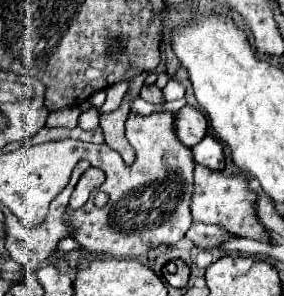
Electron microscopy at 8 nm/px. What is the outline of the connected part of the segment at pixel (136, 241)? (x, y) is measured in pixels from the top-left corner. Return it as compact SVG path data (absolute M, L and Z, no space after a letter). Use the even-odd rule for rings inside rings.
M131 112L125 122L125 136L135 150L135 162L131 166L107 144L74 139L43 143L45 152L41 152L41 156L85 156L85 160L107 174L107 180L89 196L85 206L77 210L67 206L63 222L83 250L111 254L115 258L137 258L161 244L177 244L193 224L191 196L195 188L195 164L189 148L185 148L173 132L171 112L153 112L149 116ZM97 192L109 194L109 202L103 208L95 206Z

